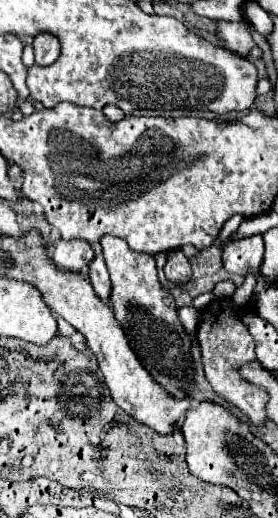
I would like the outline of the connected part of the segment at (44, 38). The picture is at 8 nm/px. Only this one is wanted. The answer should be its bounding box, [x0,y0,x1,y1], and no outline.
[32,32,60,66]

